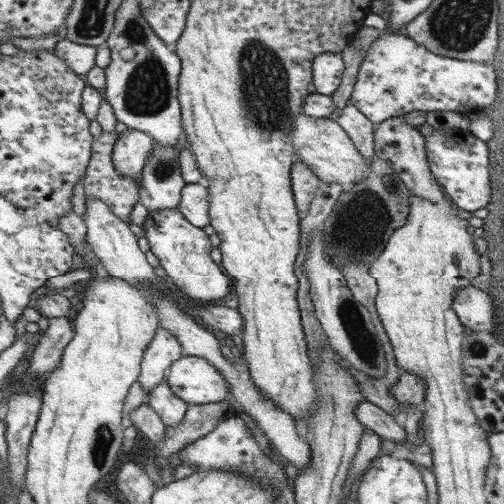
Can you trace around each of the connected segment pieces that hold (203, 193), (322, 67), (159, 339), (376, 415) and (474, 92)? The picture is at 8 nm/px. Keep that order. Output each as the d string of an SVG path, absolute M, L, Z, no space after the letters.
M205 183L185 184L177 210L197 228L209 226L209 192Z
M327 52L315 58L316 93L331 96L342 86L346 61L340 53Z
M162 326L156 332L143 356L142 375L140 384L149 394L151 388L158 387L166 377L170 365L182 358L180 341L170 332L163 330Z
M364 400L356 408L356 415L363 426L372 429L381 438L400 444L405 442L407 432L404 430L401 420L389 415L379 405Z
M383 31L381 35L372 43L370 50L364 56L363 61L361 62L357 79L355 85L353 86L353 91L351 94L350 103L364 115L368 120L371 120L373 123L382 123L388 119L394 119L396 116L402 117L406 113L415 111L422 112L434 112L434 111L452 111L459 112L465 115L470 113L476 113L480 110L487 109L494 99L496 98L496 68L493 64L486 62L479 62L474 60L458 60L457 58L452 58L448 56L440 56L439 53L433 53L431 50L424 48L424 45L420 45L418 41L414 38L409 37L404 32L389 32L388 34Z

